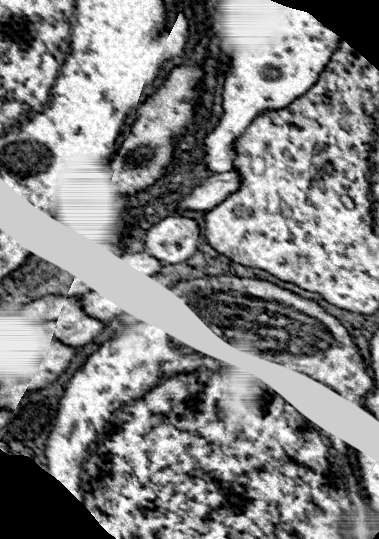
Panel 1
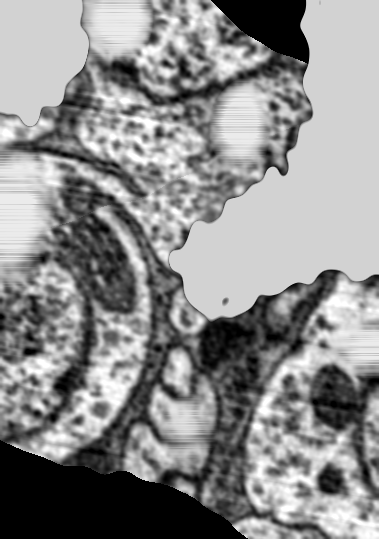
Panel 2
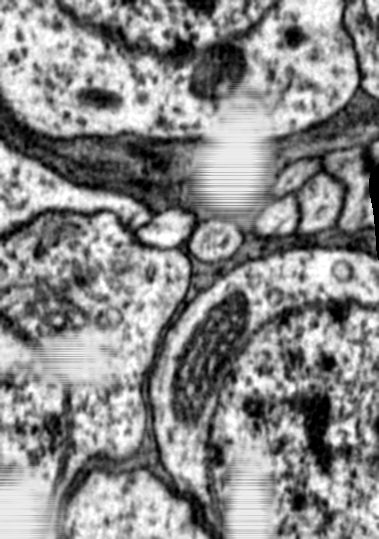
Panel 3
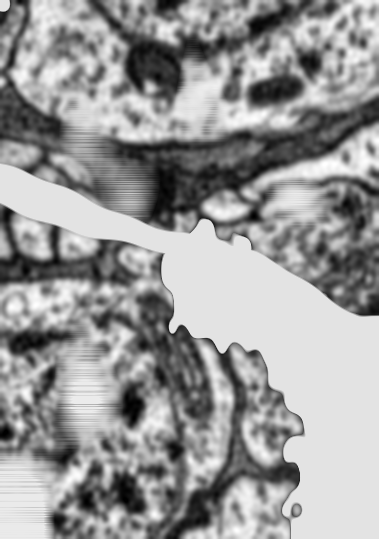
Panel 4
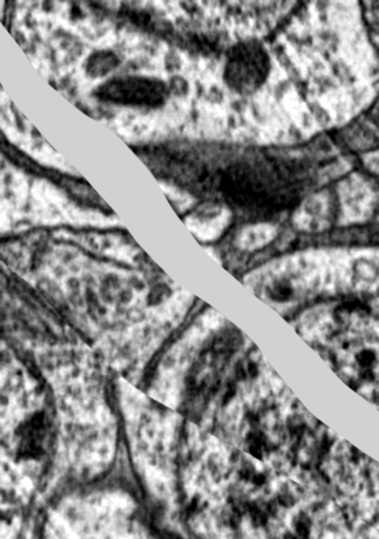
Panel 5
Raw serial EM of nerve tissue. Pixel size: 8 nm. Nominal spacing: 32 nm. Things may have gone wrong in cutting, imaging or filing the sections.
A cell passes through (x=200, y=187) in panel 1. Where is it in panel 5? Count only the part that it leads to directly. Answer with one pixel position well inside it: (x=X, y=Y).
(x=210, y=222)

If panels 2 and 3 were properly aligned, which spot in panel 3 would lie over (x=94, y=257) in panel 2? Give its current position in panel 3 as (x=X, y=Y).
(x=213, y=350)

